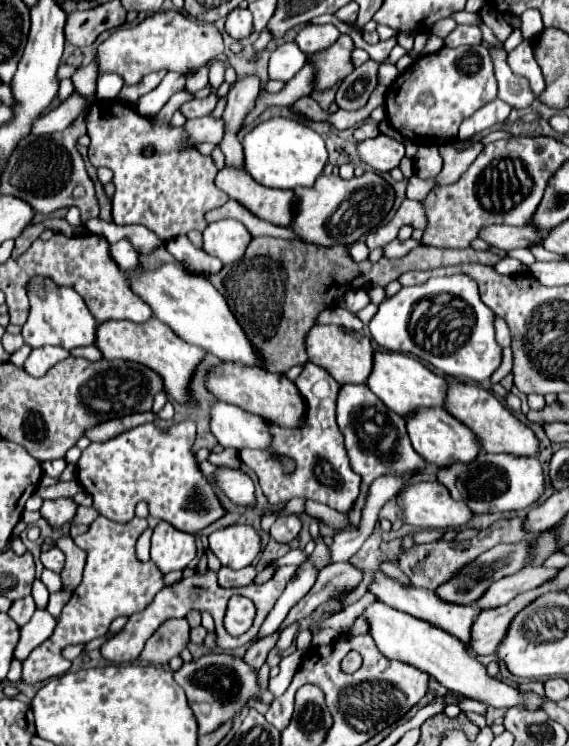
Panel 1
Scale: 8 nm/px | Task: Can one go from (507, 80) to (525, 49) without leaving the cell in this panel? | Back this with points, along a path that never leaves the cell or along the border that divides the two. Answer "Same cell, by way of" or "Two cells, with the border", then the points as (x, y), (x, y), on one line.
Two cells, with the border (507, 53), (507, 63), (512, 72), (515, 72), (518, 76), (526, 77), (530, 81), (532, 90), (537, 97)

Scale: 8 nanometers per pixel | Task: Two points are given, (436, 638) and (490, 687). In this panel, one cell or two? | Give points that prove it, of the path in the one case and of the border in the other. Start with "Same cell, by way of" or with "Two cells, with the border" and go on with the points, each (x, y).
Same cell, by way of (460, 667)

